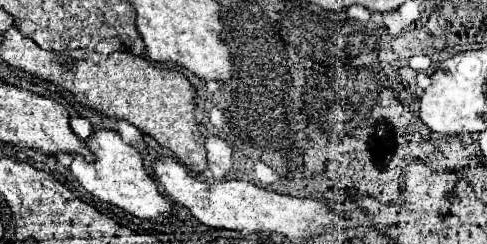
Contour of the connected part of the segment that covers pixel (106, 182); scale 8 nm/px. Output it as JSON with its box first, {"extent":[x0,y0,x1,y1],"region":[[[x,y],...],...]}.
{"extent":[69,128,171,222],"region":[[[107,128],[93,130],[93,134],[85,140],[85,144],[91,150],[91,154],[95,156],[95,160],[85,162],[83,156],[71,154],[69,170],[87,192],[91,192],[93,196],[97,196],[103,202],[123,208],[125,212],[129,212],[133,216],[139,216],[139,218],[145,218],[151,222],[169,220],[171,202],[159,194],[155,182],[149,178],[149,174],[143,168],[141,154],[131,144],[125,144],[123,138],[115,130],[107,130]]]}

